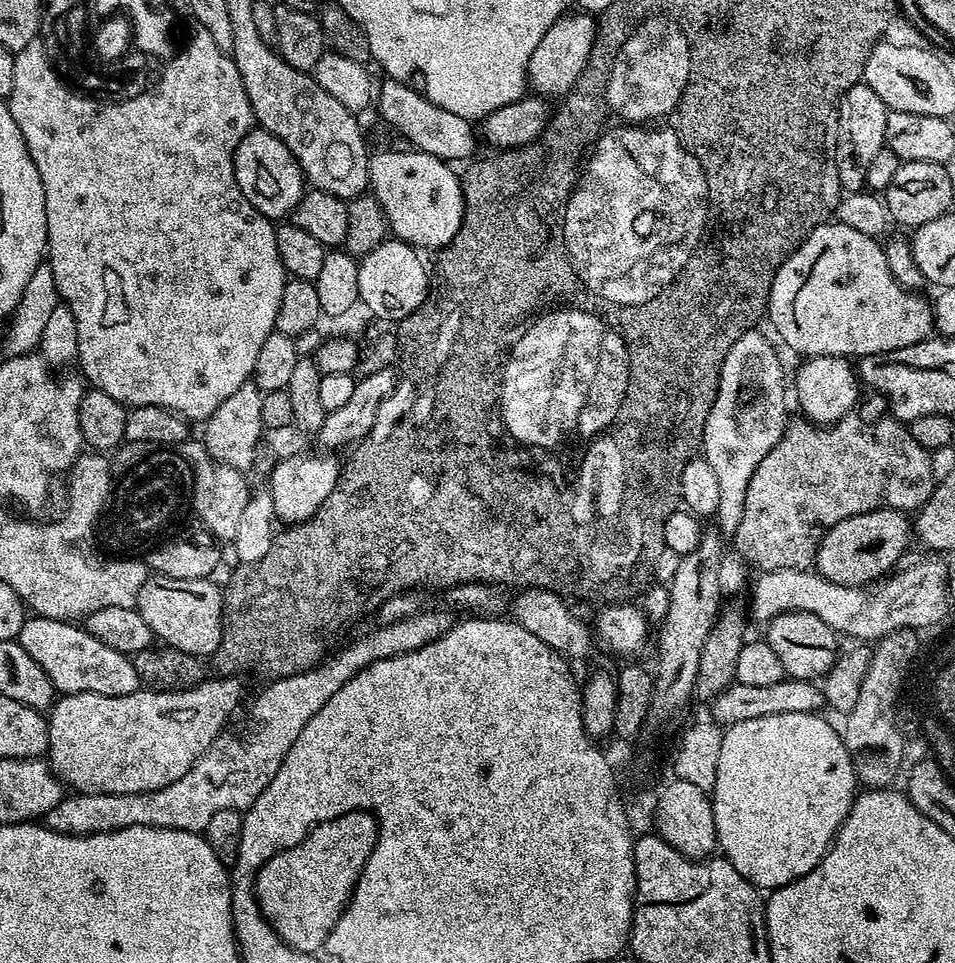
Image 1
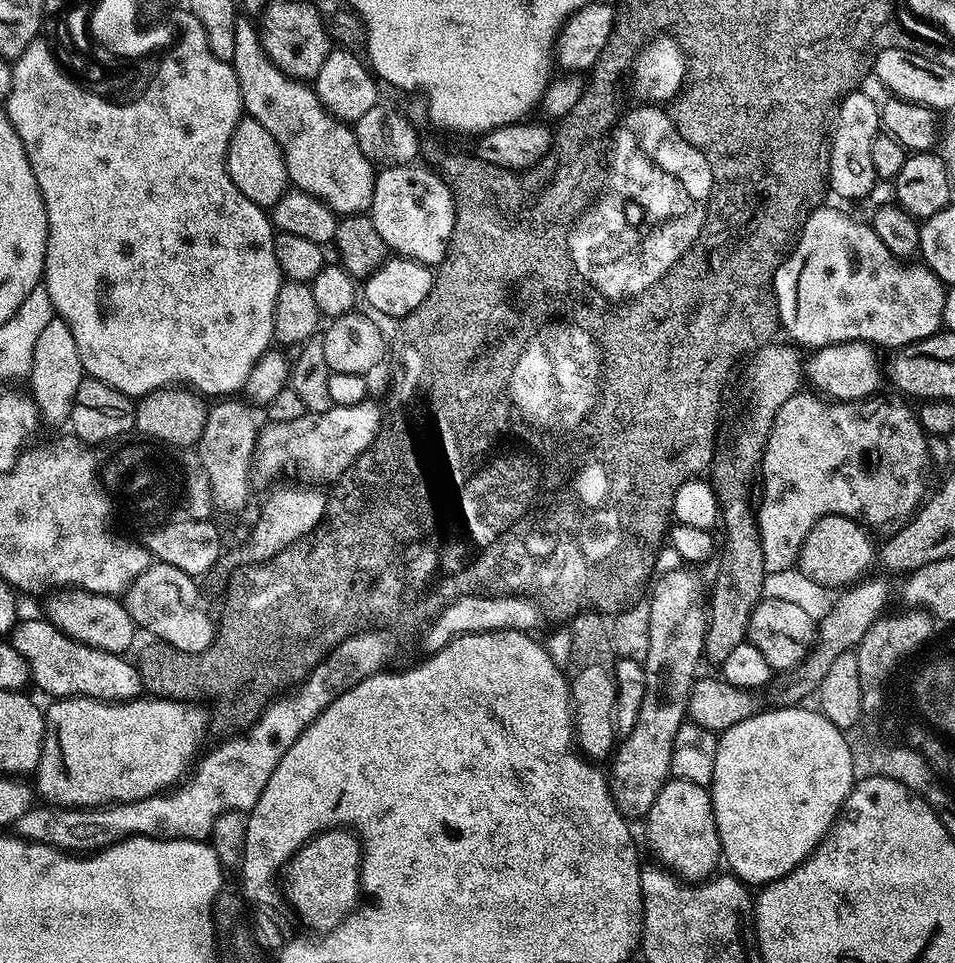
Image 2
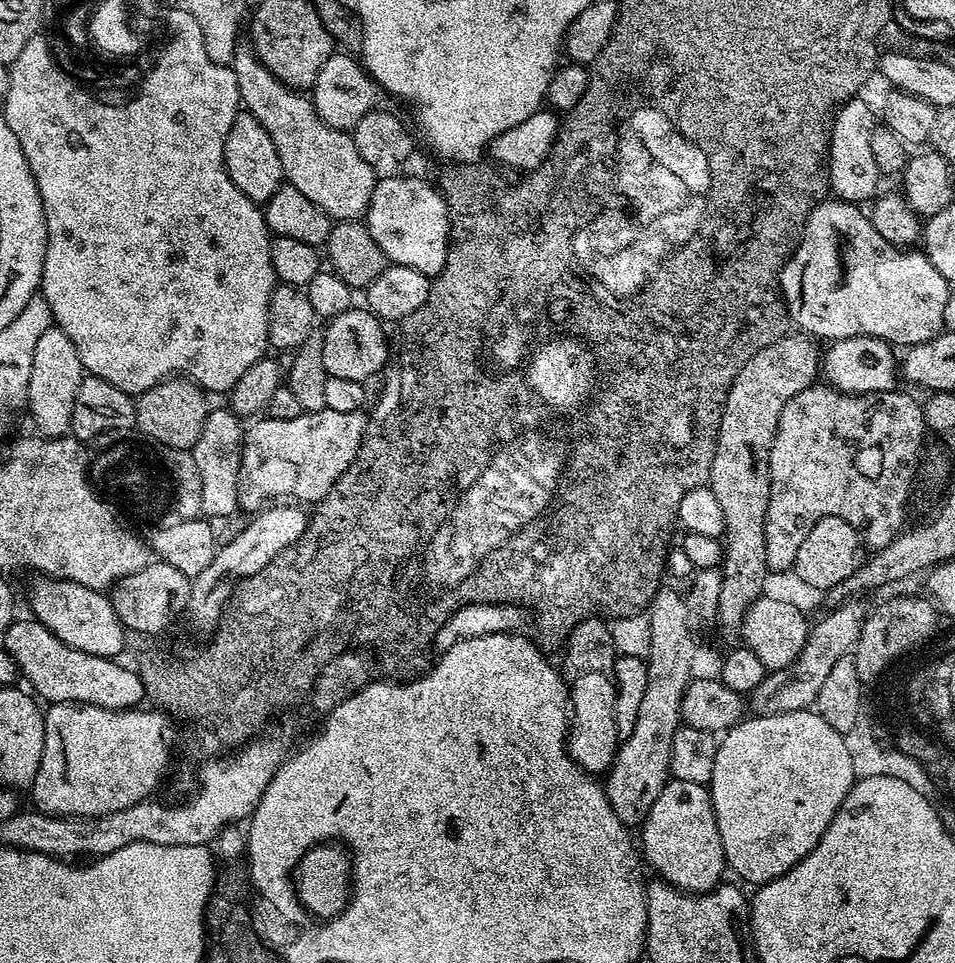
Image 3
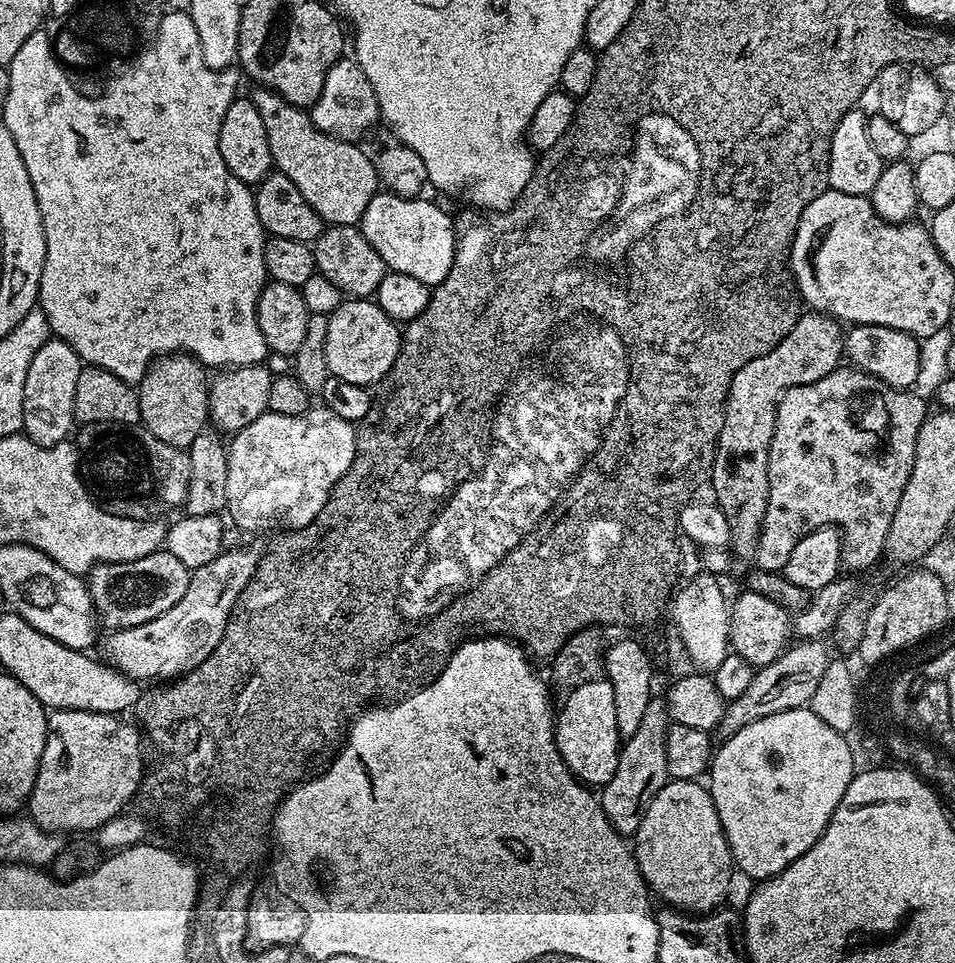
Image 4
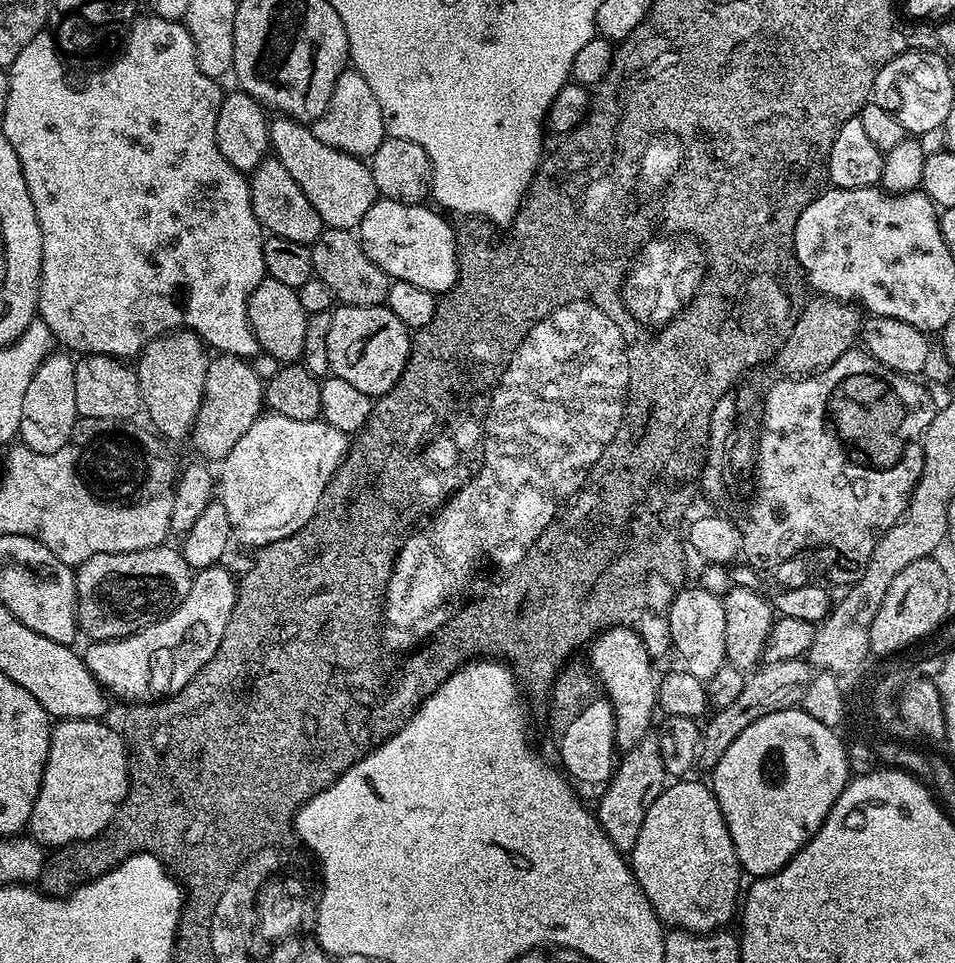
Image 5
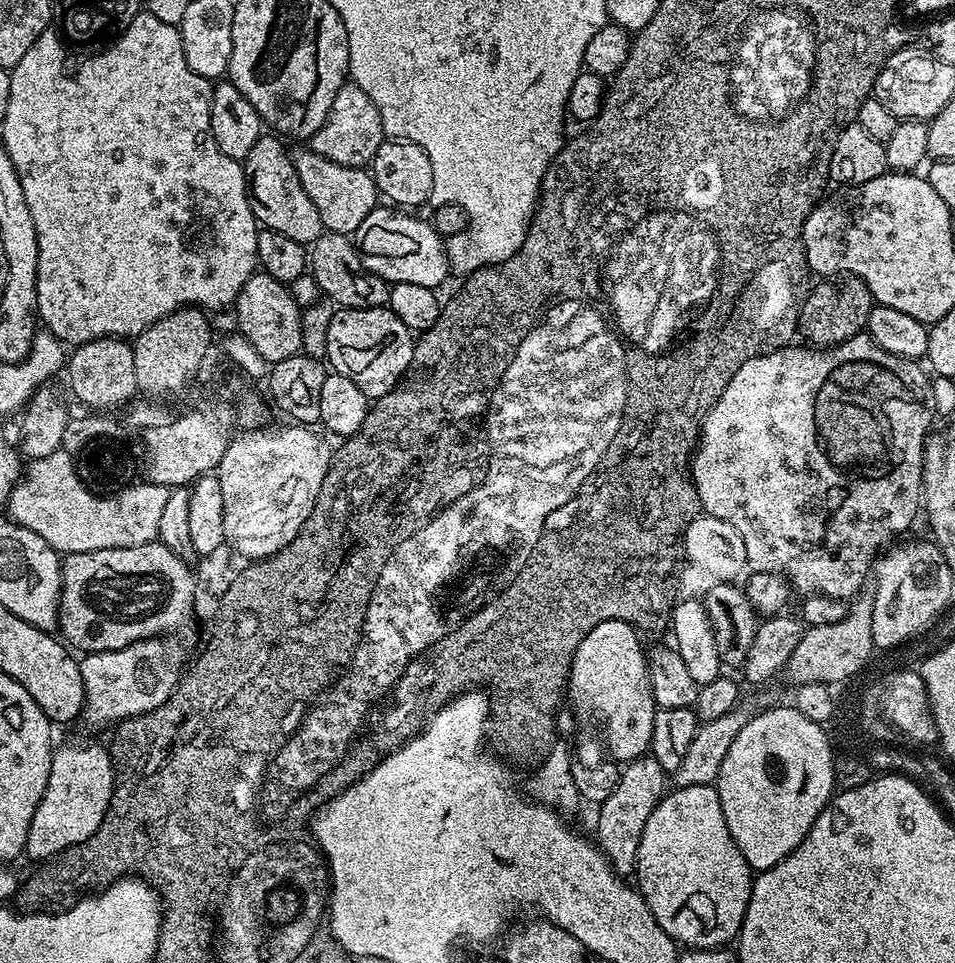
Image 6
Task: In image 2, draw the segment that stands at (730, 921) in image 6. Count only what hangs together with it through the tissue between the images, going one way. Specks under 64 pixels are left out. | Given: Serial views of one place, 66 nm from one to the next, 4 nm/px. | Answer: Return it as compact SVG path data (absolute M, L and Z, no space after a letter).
M675 778L662 786L654 806L650 806L646 817L648 844L666 868L686 882L709 879L717 871L716 863L722 860L718 826L712 809L712 794L709 789L694 786Z

